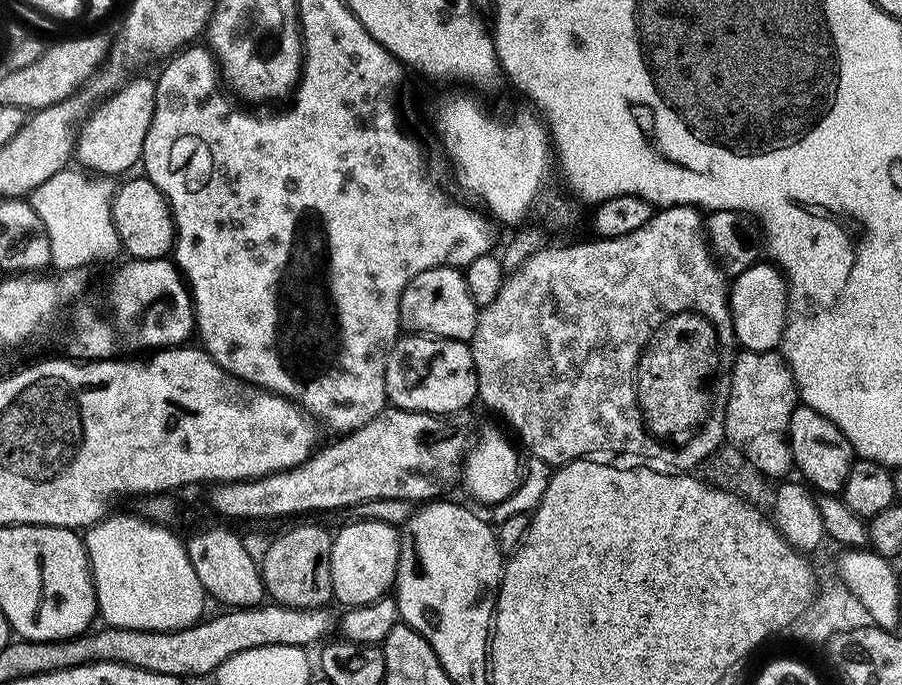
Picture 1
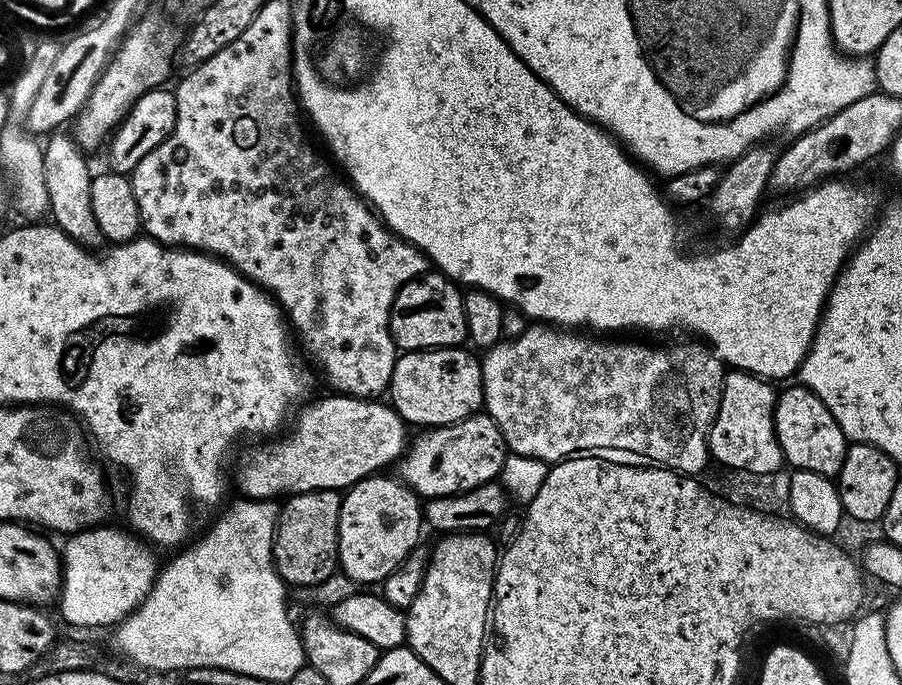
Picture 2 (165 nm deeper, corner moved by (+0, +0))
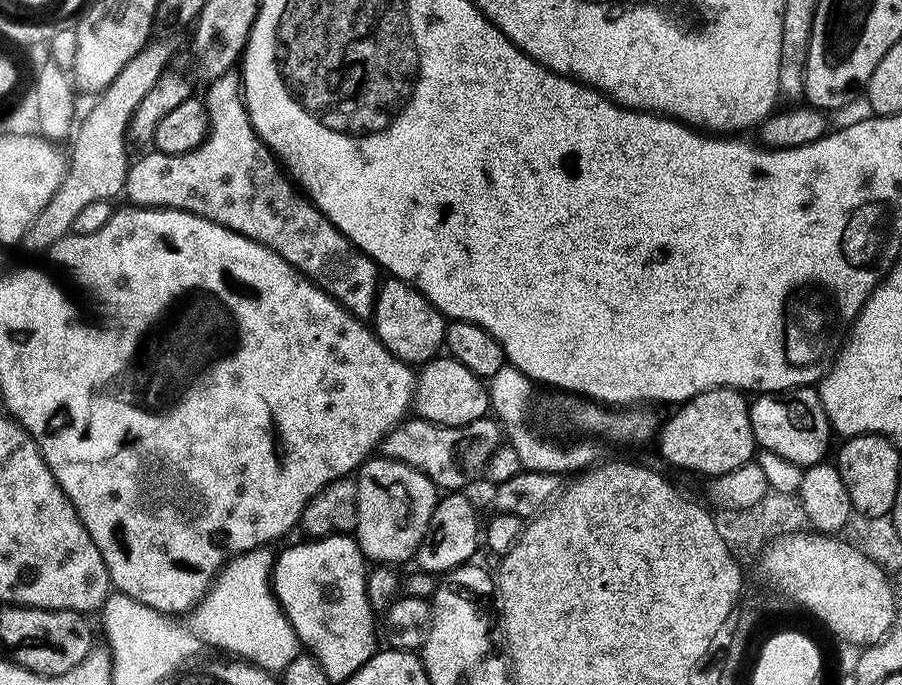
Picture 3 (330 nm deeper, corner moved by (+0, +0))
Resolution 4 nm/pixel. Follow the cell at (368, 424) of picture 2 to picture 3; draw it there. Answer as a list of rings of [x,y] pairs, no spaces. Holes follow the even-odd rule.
[[[408,418],[388,432],[380,442],[379,451],[387,459],[401,461],[426,473],[439,489],[464,490],[471,480],[485,475],[492,456],[501,446],[502,425],[496,418],[475,420],[460,428]]]

